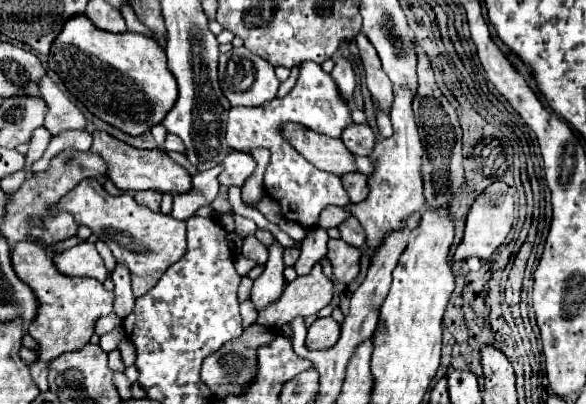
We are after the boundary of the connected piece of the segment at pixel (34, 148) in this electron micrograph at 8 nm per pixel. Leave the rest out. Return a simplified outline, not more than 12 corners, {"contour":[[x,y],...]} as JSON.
{"contour":[[45,127],[29,141],[27,165],[35,163],[47,149],[51,135]]}

